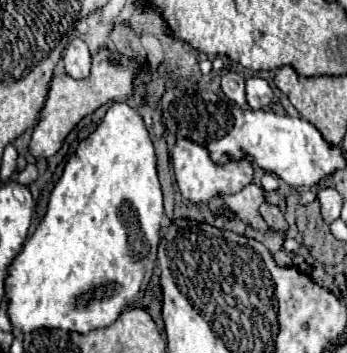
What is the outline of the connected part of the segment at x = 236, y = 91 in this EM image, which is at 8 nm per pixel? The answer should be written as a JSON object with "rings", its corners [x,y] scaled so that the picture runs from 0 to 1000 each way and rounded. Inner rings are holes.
{"rings":[[[657,201],[646,218],[640,218],[640,258],[646,269],[686,292],[692,303],[709,303],[709,258],[703,258],[703,218],[674,207],[674,201]]]}

